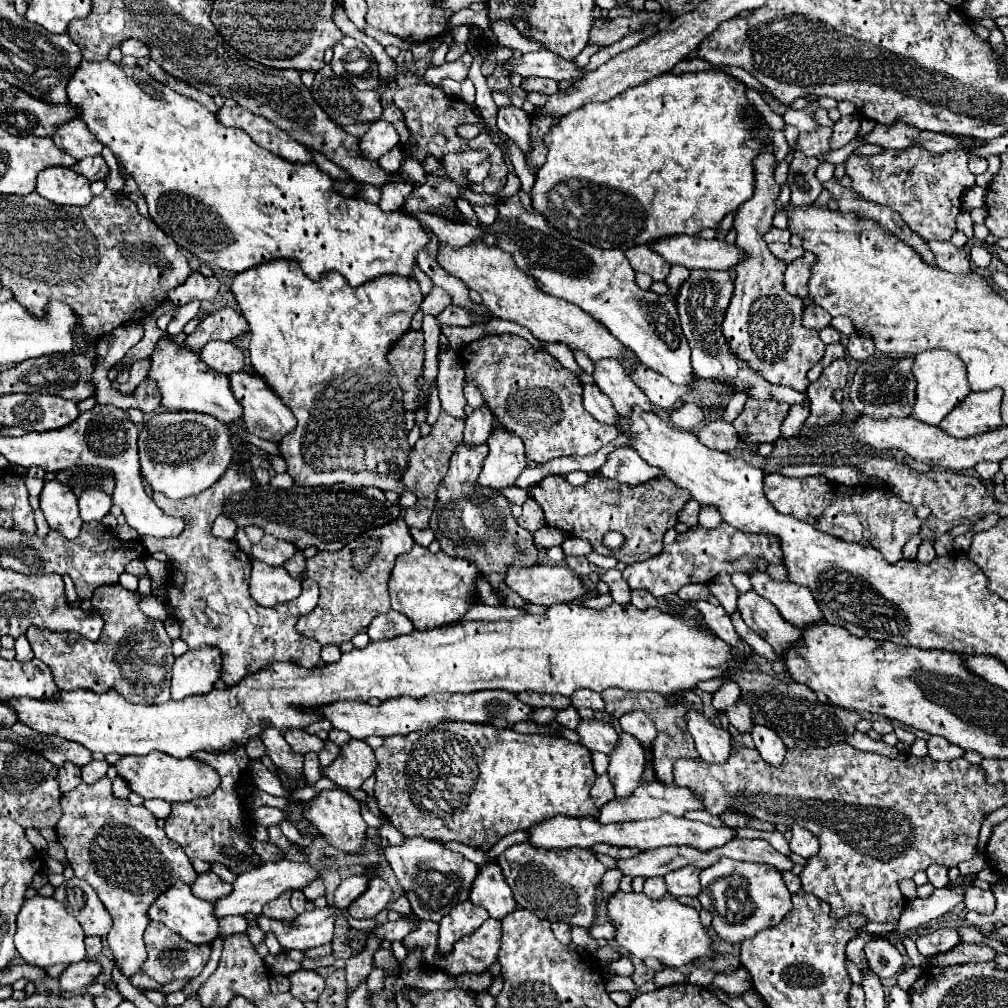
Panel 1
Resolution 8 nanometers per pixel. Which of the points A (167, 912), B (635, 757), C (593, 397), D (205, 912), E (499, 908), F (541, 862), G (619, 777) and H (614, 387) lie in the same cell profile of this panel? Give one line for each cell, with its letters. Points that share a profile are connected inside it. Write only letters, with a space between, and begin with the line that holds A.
A D
B G
C
E
F
H

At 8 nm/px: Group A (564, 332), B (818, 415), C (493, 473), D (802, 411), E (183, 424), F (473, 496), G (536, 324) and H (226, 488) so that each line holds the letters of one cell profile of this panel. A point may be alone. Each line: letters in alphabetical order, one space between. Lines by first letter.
A G
B
C
D
E
F
H

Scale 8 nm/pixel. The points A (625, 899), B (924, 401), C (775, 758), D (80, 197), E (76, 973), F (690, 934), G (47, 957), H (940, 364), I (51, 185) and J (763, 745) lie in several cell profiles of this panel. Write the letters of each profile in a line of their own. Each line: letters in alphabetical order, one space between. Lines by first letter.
A F
B H
C J
D I
E
G

